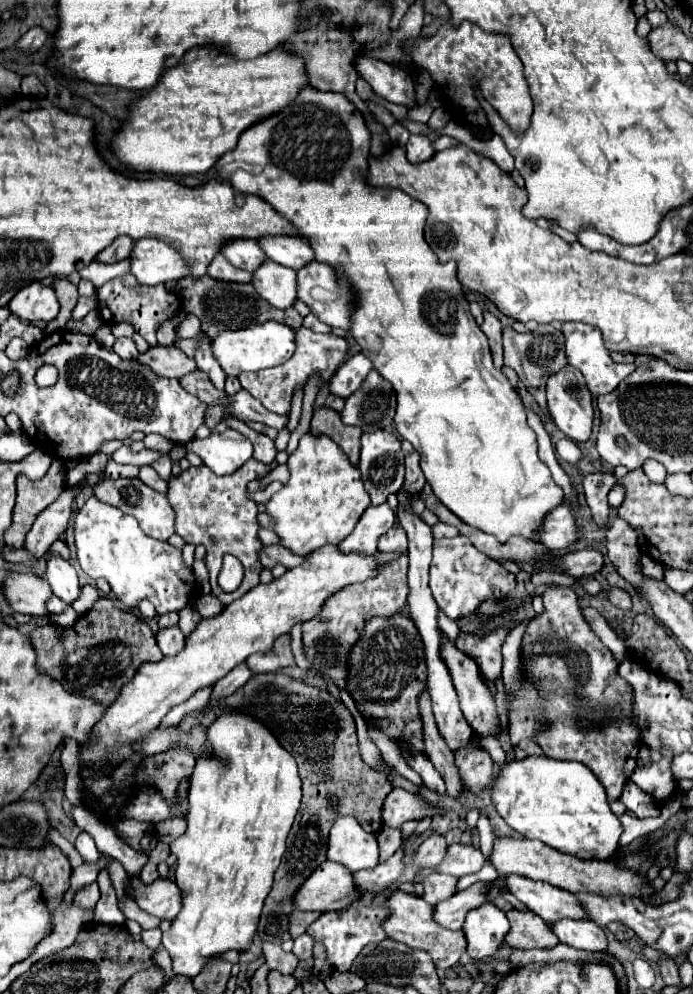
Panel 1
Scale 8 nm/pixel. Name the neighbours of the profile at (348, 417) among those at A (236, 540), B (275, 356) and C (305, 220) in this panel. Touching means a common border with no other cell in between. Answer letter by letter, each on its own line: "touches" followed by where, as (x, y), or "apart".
A: apart
B: apart
C: touches (392, 388)

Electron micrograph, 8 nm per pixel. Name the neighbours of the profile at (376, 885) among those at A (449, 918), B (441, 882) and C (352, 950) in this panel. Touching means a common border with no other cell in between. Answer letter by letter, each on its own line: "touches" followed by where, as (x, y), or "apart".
A: apart
B: apart
C: touches (368, 891)

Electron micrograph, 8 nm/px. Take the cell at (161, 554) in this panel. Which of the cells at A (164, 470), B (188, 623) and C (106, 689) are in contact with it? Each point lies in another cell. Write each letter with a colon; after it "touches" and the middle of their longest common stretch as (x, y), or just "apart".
A: apart
B: touches (185, 606)
C: touches (120, 605)

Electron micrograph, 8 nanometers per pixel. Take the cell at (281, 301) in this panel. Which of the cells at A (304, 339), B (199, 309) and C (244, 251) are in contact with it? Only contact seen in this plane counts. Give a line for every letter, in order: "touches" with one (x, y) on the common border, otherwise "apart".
A: apart
B: touches (267, 300)
C: touches (259, 264)

